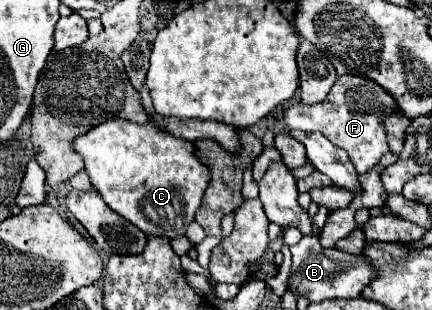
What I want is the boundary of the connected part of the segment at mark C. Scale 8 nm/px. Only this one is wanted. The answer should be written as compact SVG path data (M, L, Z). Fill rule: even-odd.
M106 120L104 124L92 128L84 136L78 136L74 140L74 148L84 156L86 172L90 176L92 186L98 188L100 196L114 212L124 216L142 232L152 236L166 236L170 240L182 236L188 224L194 220L194 212L200 206L200 200L212 176L208 166L202 164L196 156L196 146L192 142L164 132L162 128L154 126L154 122L144 126L128 120Z

